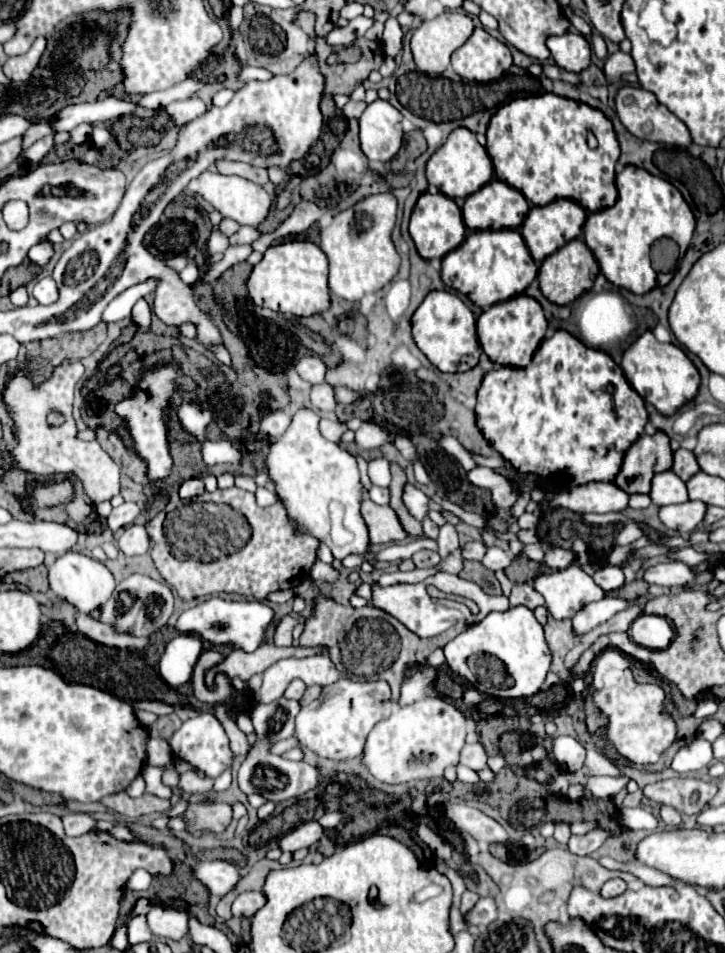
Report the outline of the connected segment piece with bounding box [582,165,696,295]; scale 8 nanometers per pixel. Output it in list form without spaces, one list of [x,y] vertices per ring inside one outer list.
[[[626,165],[616,175],[616,189],[618,199],[612,207],[588,213],[582,227],[582,239],[588,249],[592,249],[600,271],[612,285],[638,295],[648,293],[650,289],[658,287],[656,271],[648,259],[650,245],[660,237],[670,237],[680,245],[683,256],[690,245],[696,221],[682,193],[672,183],[650,175],[646,169]]]

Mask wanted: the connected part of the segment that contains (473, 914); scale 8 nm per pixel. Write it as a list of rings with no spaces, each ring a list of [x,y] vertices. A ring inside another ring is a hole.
[[[480,897],[476,907],[464,919],[468,925],[490,925],[496,921],[496,901],[492,897]]]

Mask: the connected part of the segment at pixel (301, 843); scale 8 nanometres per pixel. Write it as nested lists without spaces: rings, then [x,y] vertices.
[[[308,821],[304,825],[298,825],[296,829],[292,829],[290,833],[286,833],[284,837],[278,839],[278,845],[282,851],[298,851],[302,847],[312,847],[314,843],[320,841],[324,829],[318,821]]]

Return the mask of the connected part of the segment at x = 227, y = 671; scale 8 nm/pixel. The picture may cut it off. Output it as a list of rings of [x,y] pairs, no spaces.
[[[262,643],[254,653],[242,653],[242,651],[230,651],[218,665],[216,671],[224,673],[228,679],[242,679],[248,681],[256,673],[264,673],[272,663],[284,657],[308,657],[318,655],[324,649],[304,649],[304,647],[276,647],[270,643]]]

